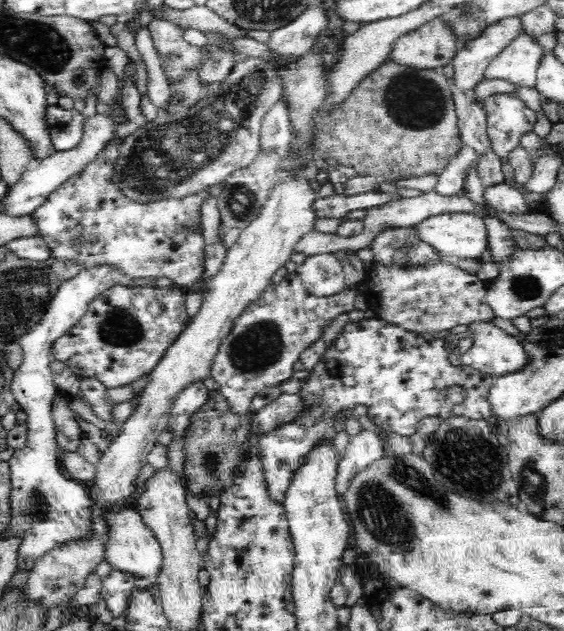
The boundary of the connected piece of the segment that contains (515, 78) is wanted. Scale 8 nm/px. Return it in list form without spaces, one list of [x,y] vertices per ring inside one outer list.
[[[523,32],[494,57],[484,72],[484,78],[500,79],[516,88],[532,88],[537,81],[538,64],[543,53],[544,48],[534,41],[532,35]]]

